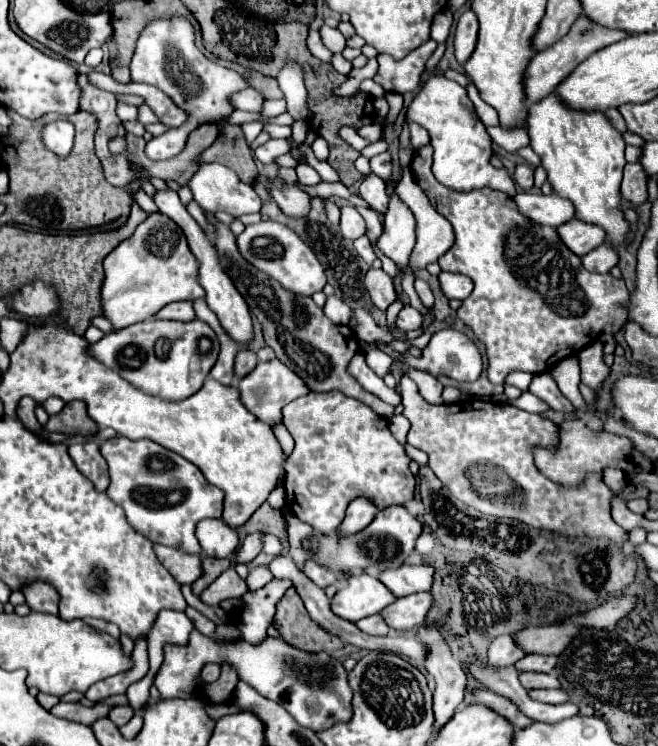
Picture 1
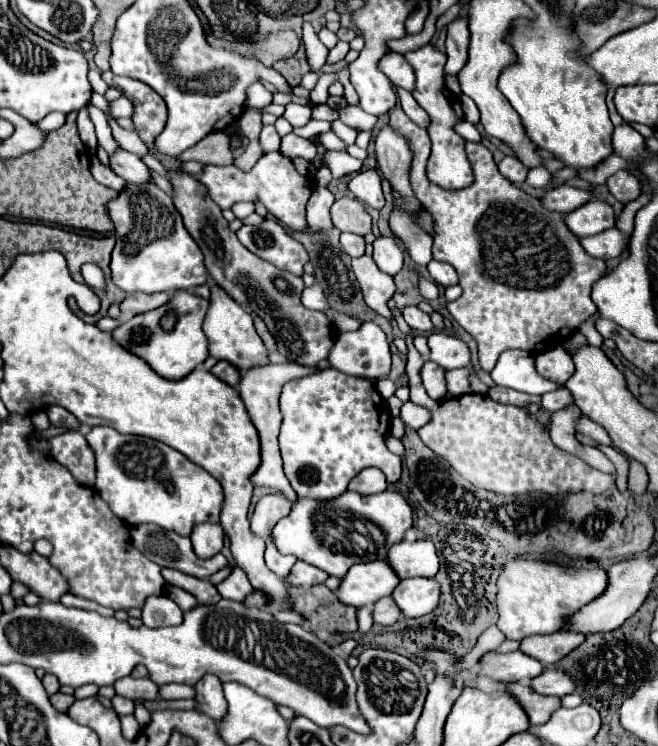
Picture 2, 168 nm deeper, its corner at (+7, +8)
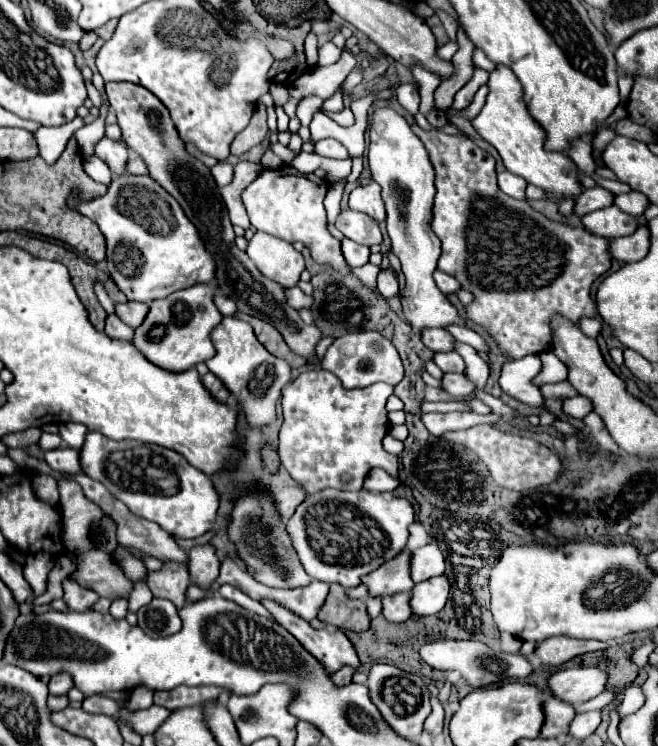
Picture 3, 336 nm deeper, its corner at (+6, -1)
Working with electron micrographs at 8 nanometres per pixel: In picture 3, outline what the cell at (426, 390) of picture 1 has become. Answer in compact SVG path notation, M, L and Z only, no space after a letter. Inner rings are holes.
M445 374L443 390L453 394L455 398L469 398L475 390L475 384L465 374Z

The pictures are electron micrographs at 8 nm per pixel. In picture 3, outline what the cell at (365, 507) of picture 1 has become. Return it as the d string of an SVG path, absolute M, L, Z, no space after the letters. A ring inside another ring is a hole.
M373 468L367 478L365 478L365 490L371 492L379 492L379 494L387 494L393 492L399 486L399 480L395 476L391 476L389 472L385 472L383 468Z

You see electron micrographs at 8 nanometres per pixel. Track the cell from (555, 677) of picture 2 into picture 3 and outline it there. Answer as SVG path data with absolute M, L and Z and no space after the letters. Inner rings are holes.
M595 666L559 670L549 678L549 688L553 696L575 706L599 696L605 690L605 686L607 686L607 672Z

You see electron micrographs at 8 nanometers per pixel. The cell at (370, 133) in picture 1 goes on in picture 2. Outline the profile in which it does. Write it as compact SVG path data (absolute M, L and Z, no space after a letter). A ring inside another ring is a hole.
M339 119L332 122L331 131L336 133L346 145L352 145L356 141L356 135L358 135L358 131L356 129L347 126L342 123Z

